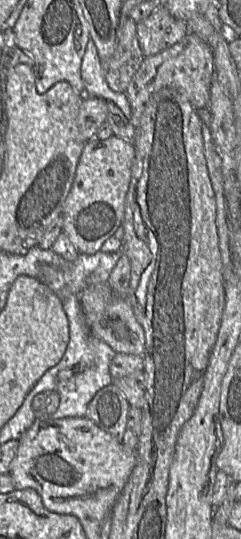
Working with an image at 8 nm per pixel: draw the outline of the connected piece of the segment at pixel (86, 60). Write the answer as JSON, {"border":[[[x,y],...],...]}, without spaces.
{"border":[[[91,39],[88,41],[82,58],[80,71],[85,97],[101,98],[105,101],[114,102],[131,121],[129,101],[125,93],[114,92],[109,88],[103,74],[97,48]]]}

